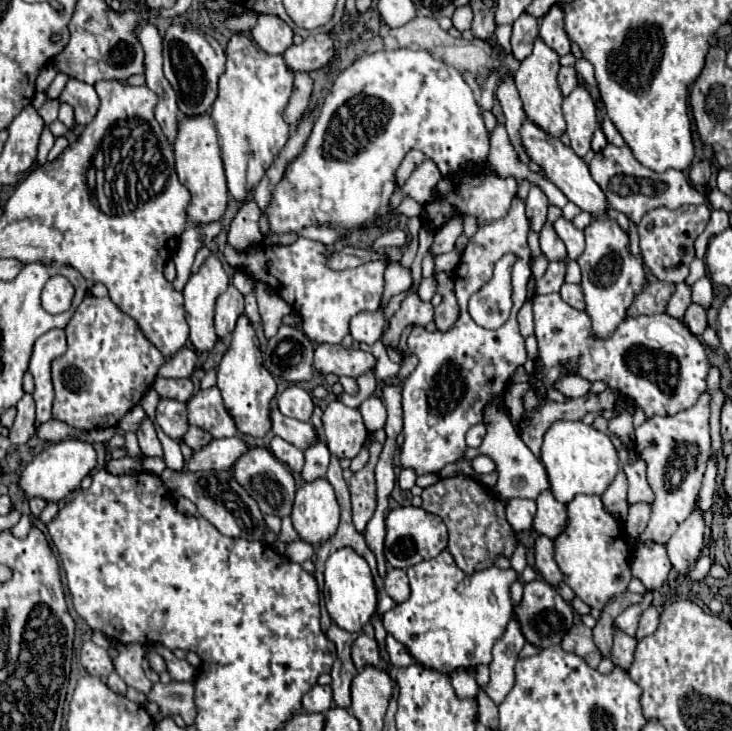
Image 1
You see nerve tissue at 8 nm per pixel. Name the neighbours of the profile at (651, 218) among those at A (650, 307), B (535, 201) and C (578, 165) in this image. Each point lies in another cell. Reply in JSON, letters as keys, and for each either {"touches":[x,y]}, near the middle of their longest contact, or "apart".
{"A":{"touches":[667,281]},"B":"apart","C":"apart"}

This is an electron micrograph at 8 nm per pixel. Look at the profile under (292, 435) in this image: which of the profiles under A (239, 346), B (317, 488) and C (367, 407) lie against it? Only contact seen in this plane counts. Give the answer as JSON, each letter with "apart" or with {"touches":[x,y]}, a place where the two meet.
{"A":{"touches":[269,420]},"B":"apart","C":"apart"}

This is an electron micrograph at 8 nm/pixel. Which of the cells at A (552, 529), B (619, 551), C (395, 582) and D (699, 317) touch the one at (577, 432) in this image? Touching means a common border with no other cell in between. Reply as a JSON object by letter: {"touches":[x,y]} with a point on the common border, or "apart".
{"A":{"touches":[556,498]},"B":{"touches":[583,494]},"C":"apart","D":"apart"}

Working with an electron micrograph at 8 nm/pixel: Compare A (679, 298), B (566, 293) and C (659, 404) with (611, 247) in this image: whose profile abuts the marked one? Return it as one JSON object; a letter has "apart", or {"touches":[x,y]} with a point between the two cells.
{"A":"apart","B":{"touches":[583,296]},"C":{"touches":[594,333]}}

